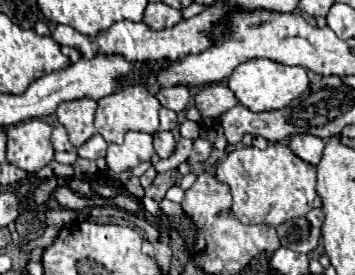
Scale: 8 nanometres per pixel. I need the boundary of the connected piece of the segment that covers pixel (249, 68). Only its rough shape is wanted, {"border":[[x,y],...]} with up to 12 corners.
{"border":[[268,59],[240,63],[228,77],[252,111],[286,107],[308,89],[304,67]]}

